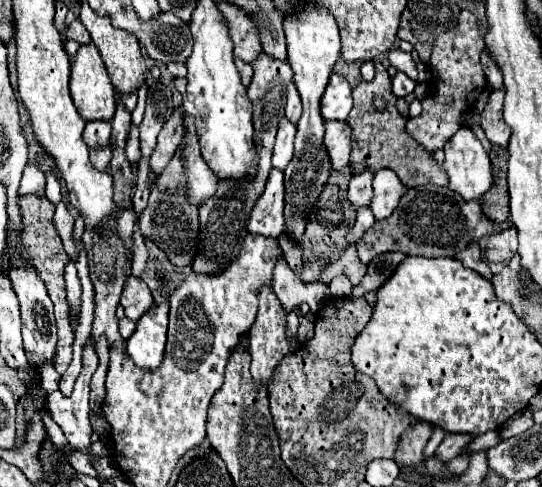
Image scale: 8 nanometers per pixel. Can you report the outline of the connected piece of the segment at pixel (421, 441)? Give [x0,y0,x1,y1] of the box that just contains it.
[394,421,432,471]

